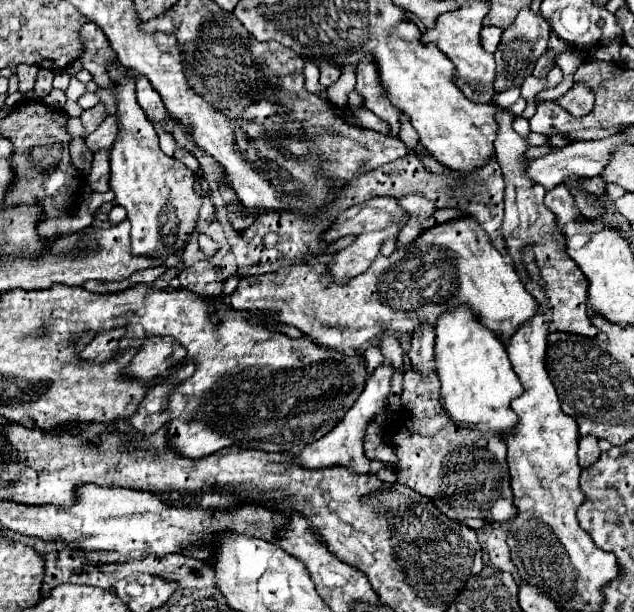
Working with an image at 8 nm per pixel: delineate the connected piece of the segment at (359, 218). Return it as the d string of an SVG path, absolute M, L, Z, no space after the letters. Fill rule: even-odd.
M376 196L340 212L334 224L320 234L320 240L330 244L348 234L358 236L370 230L382 230L390 224L404 226L406 222L408 222L408 212L396 204L396 198Z

